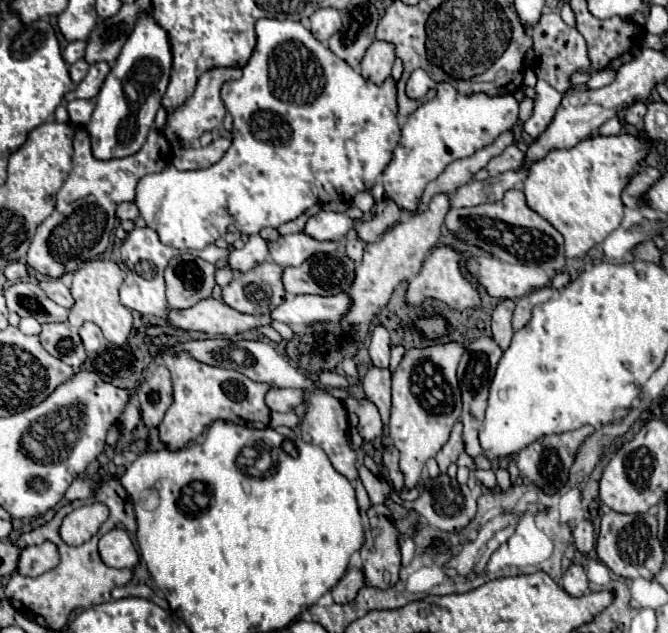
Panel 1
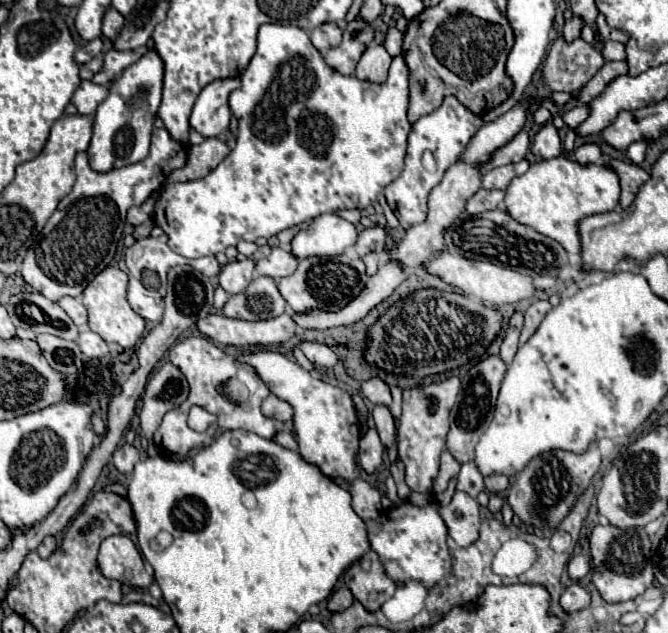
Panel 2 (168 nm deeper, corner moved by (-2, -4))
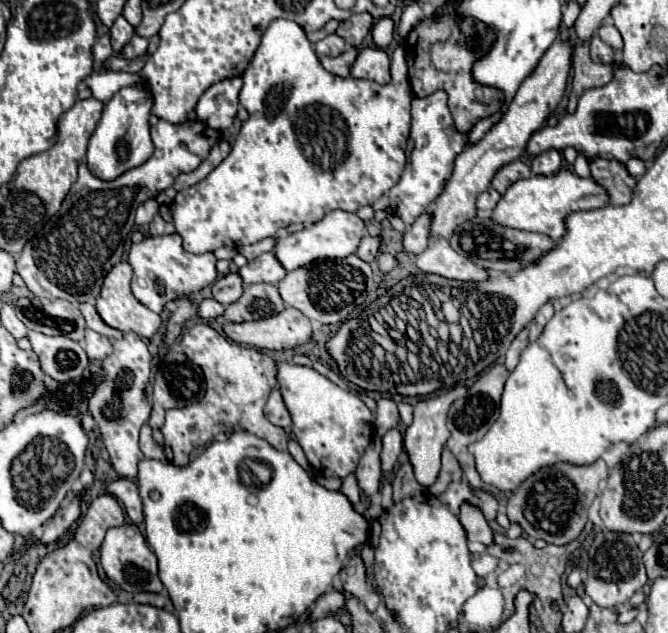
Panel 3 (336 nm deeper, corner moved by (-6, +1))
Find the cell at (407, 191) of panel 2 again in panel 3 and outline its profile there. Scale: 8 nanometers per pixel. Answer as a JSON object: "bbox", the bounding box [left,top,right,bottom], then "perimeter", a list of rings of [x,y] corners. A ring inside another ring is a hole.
{"bbox":[388,90,468,224],"perimeter":[[[436,90],[426,98],[412,96],[410,114],[412,114],[412,124],[410,124],[410,136],[406,146],[408,162],[398,184],[388,192],[390,208],[396,216],[402,218],[404,224],[412,224],[422,212],[426,212],[434,204],[434,198],[442,194],[442,186],[446,186],[454,170],[454,158],[468,144],[466,134],[460,134],[454,128],[452,114],[448,110],[448,96],[444,90]]]}

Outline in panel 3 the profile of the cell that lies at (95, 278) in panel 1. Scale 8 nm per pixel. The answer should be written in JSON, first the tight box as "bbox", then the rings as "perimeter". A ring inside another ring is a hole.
{"bbox":[96,262,162,338],"perimeter":[[[120,262],[108,272],[108,276],[104,278],[104,284],[102,284],[100,298],[96,302],[98,314],[112,328],[118,328],[122,332],[130,332],[132,330],[132,332],[136,332],[136,334],[140,334],[144,338],[152,338],[158,332],[158,328],[162,326],[162,318],[156,312],[152,312],[146,306],[142,306],[134,298],[134,294],[130,292],[130,280],[132,280],[132,266],[128,262]]]}

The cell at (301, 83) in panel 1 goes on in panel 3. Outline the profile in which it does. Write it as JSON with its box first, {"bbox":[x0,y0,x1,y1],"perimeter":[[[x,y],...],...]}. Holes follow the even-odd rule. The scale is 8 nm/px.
{"bbox":[172,18,410,254],"perimeter":[[[278,18],[274,20],[268,30],[262,36],[262,44],[258,46],[254,58],[250,60],[246,72],[242,74],[244,86],[240,92],[240,104],[250,112],[250,118],[242,124],[240,134],[236,136],[234,144],[232,144],[232,152],[230,156],[226,156],[222,160],[222,164],[218,168],[214,168],[202,182],[190,186],[188,190],[180,190],[178,196],[172,202],[174,208],[174,226],[176,232],[182,236],[184,240],[184,248],[192,254],[204,254],[204,252],[214,252],[220,246],[232,246],[232,248],[240,248],[246,244],[254,244],[262,238],[270,238],[274,236],[280,228],[286,228],[288,224],[314,224],[318,222],[324,214],[332,212],[332,210],[346,210],[346,212],[356,212],[362,206],[374,204],[382,194],[386,194],[400,178],[404,166],[406,166],[406,142],[408,142],[408,132],[410,132],[410,80],[408,80],[408,68],[406,68],[406,58],[404,58],[404,50],[402,46],[398,46],[394,50],[394,66],[392,66],[392,80],[388,84],[376,84],[370,80],[356,80],[356,78],[338,78],[330,72],[326,72],[322,68],[322,64],[318,62],[318,56],[312,48],[312,44],[308,42],[304,30],[292,22],[292,20],[284,20]]]}

